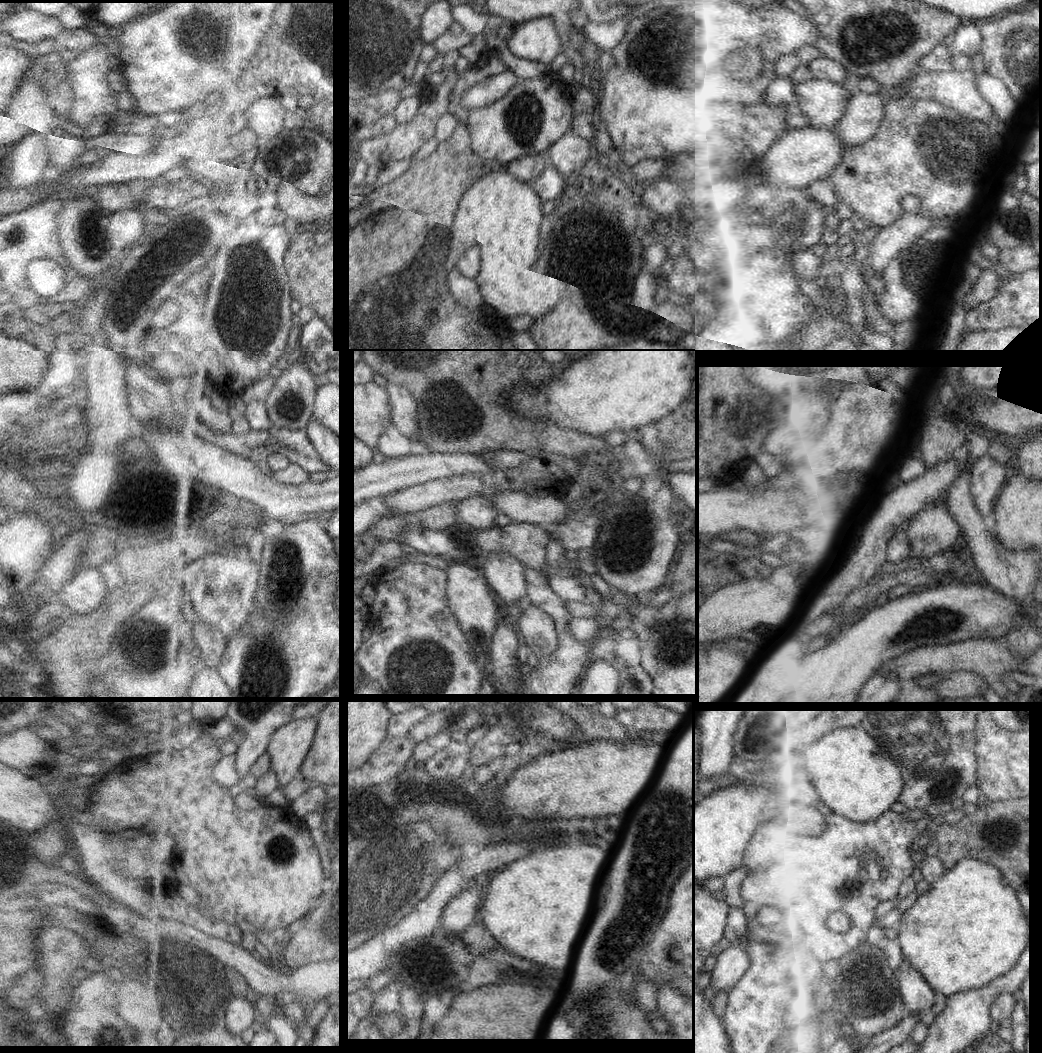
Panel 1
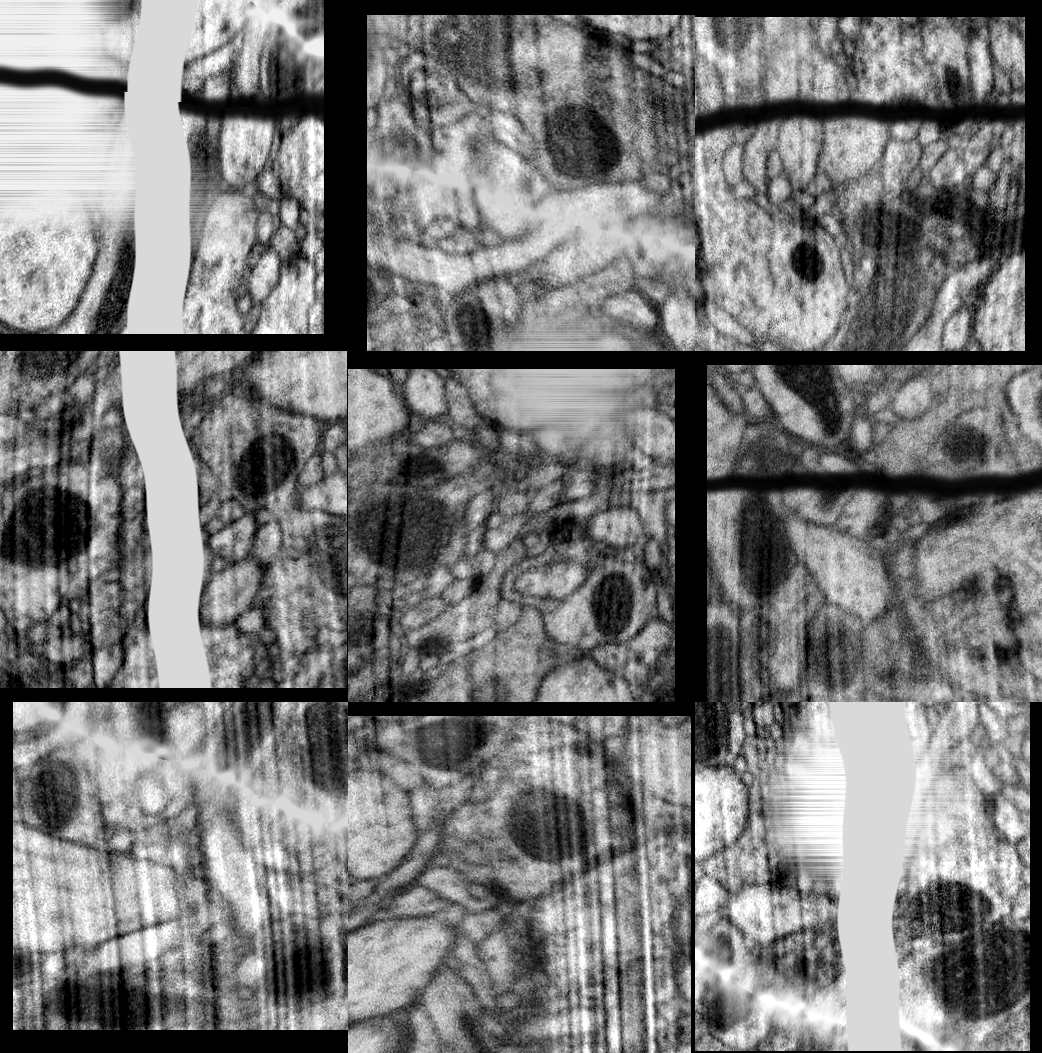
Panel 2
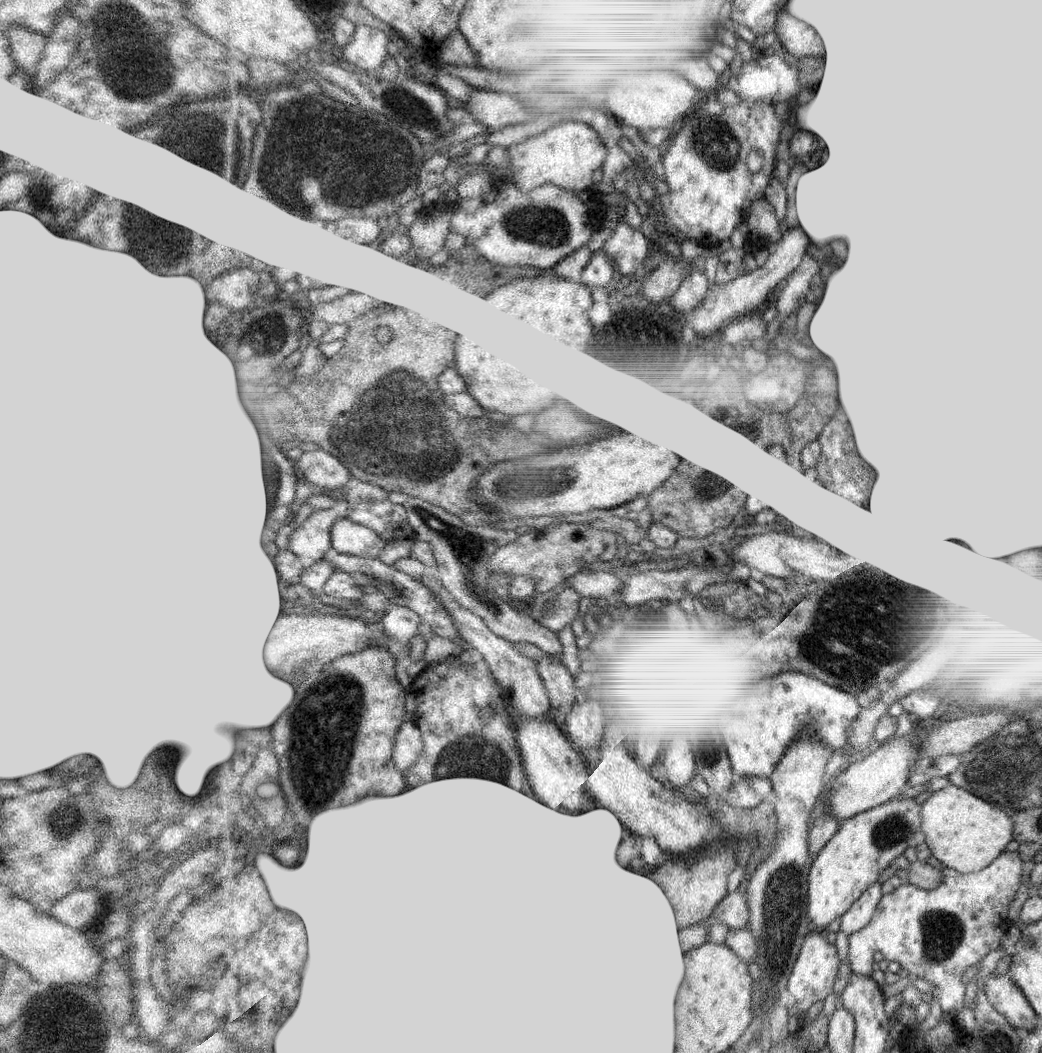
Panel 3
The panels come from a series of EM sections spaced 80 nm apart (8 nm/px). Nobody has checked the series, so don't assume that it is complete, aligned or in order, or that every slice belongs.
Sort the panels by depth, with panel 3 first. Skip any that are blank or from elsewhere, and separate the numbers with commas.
3, 1, 2

